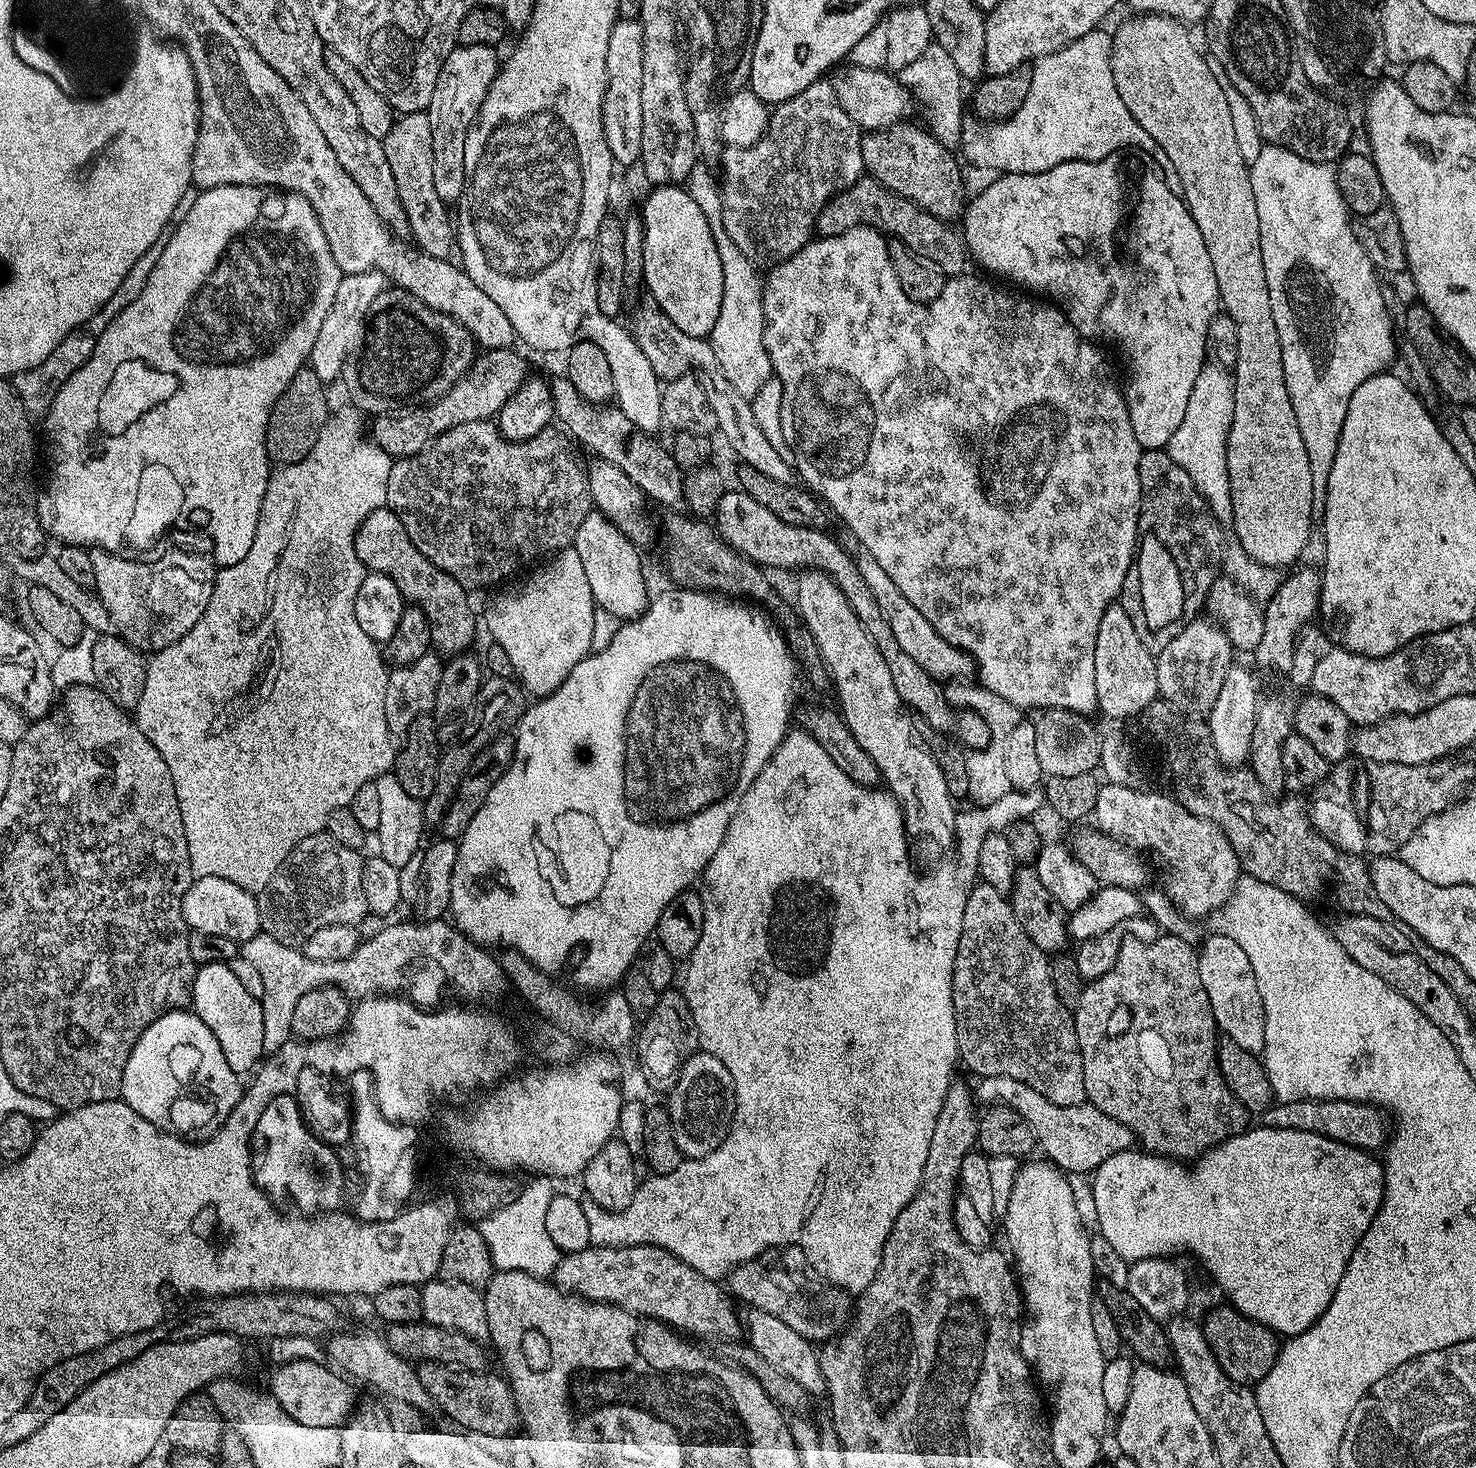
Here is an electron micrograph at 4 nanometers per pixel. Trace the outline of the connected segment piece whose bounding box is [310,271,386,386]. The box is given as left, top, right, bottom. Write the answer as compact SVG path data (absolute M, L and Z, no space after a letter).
M363 272L362 274L341 275L338 282L338 294L334 294L334 302L330 302L330 311L322 321L322 330L318 330L318 338L314 341L314 350L310 357L310 367L325 386L331 380L341 379L344 364L363 345L366 335L364 323L374 298L382 294L386 287L386 277L382 272Z

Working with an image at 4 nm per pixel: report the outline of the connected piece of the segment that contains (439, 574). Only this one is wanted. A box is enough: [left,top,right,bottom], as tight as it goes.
[356,506,476,654]

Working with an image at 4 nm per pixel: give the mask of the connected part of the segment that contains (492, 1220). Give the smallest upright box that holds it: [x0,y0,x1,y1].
[478,1175,562,1278]

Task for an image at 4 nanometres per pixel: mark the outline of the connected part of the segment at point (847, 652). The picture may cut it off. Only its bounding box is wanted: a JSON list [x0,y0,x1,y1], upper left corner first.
[796,570,882,660]

